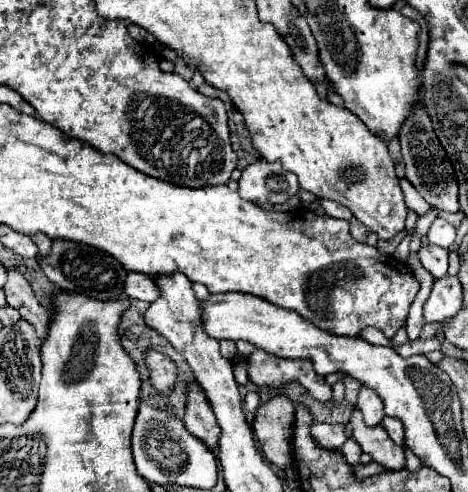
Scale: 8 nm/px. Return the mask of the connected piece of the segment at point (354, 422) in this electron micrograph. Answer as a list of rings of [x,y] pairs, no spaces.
[[[353,406],[353,410],[351,410],[351,418],[349,418],[347,426],[349,426],[351,438],[355,438],[361,446],[361,450],[371,454],[371,458],[377,464],[381,464],[389,470],[405,468],[403,446],[393,444],[393,440],[389,440],[389,434],[381,426],[367,426],[363,422],[363,416],[357,410],[357,406]]]

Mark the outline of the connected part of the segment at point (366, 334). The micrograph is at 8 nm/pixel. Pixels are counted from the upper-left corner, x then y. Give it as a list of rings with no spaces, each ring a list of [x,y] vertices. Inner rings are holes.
[[[363,328],[363,330],[361,330],[361,338],[363,338],[365,342],[369,342],[369,344],[393,346],[393,344],[389,342],[389,338],[385,338],[385,336],[383,336],[383,332],[379,332],[377,328]]]

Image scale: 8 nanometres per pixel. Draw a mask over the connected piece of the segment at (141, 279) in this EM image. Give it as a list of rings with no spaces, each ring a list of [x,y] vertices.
[[[129,272],[127,280],[125,280],[125,294],[135,300],[155,302],[159,298],[159,286],[151,276],[145,276],[139,272]]]

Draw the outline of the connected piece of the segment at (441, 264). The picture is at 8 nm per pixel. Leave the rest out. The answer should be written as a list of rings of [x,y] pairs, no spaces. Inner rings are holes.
[[[431,244],[421,246],[421,250],[419,250],[421,266],[435,278],[443,278],[447,274],[447,256],[449,256],[449,250],[431,246]]]

